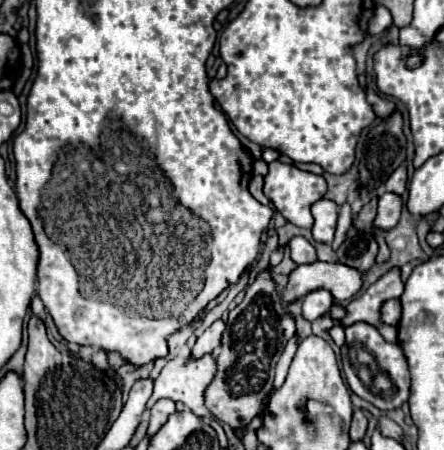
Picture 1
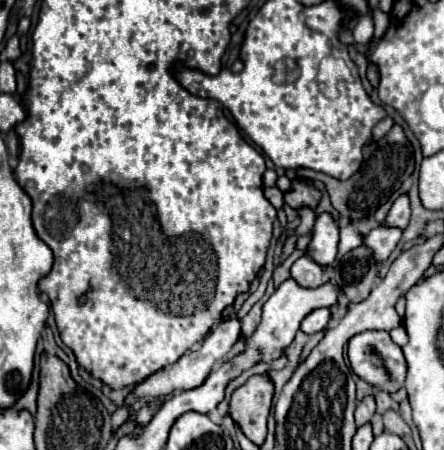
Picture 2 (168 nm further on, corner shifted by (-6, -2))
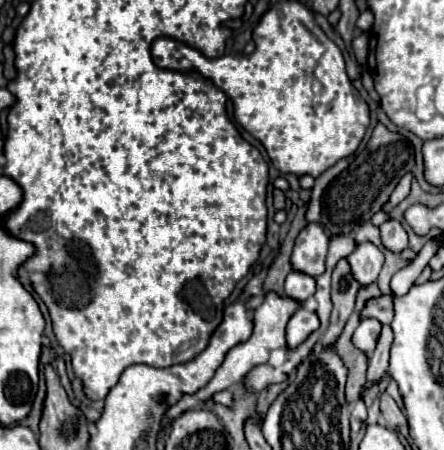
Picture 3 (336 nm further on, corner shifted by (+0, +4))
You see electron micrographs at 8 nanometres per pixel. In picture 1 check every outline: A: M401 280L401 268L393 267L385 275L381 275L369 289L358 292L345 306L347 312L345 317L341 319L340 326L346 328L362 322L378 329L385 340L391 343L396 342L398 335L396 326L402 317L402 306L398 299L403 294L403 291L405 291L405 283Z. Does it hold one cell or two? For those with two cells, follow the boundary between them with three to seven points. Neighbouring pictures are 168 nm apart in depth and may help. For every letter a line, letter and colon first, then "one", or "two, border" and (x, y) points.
A: two, border (397, 300), (388, 300), (381, 307), (380, 314), (380, 318), (386, 324), (395, 326)

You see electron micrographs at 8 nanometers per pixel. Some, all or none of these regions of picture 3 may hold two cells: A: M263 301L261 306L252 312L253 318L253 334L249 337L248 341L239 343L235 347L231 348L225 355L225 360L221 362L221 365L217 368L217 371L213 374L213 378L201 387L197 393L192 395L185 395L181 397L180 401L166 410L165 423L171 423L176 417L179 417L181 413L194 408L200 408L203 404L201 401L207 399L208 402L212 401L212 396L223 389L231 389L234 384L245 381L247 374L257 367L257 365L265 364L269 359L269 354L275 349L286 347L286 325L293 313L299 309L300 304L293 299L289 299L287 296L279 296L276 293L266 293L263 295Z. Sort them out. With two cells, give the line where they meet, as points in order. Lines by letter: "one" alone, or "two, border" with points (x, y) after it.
A: one

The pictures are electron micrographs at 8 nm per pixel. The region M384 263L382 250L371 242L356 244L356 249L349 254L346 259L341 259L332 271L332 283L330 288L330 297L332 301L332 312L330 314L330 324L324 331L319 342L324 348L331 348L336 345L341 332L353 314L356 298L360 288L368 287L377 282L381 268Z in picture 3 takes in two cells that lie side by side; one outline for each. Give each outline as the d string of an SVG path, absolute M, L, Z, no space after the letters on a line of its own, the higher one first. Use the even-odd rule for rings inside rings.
M371 242L356 244L356 249L346 258L351 268L353 279L360 288L377 282L384 263L382 250Z
M341 259L332 271L330 288L332 312L328 329L324 331L319 342L322 347L331 348L336 345L349 316L353 314L359 291L360 285L353 279L349 262L346 259Z

